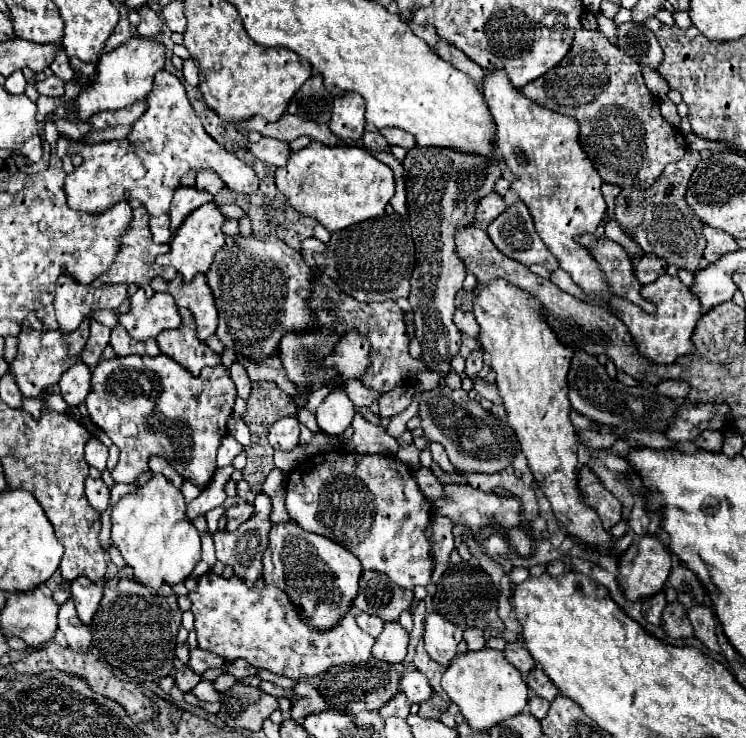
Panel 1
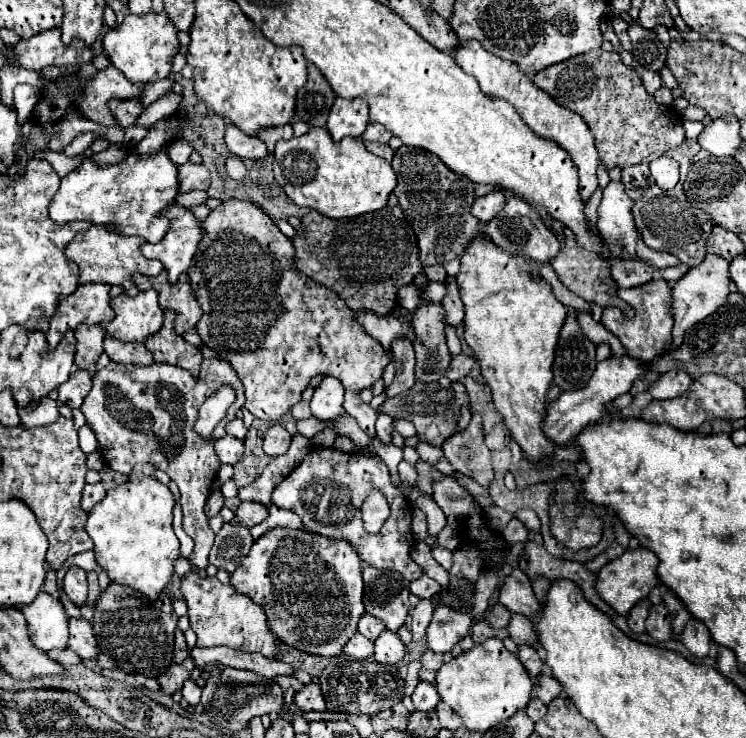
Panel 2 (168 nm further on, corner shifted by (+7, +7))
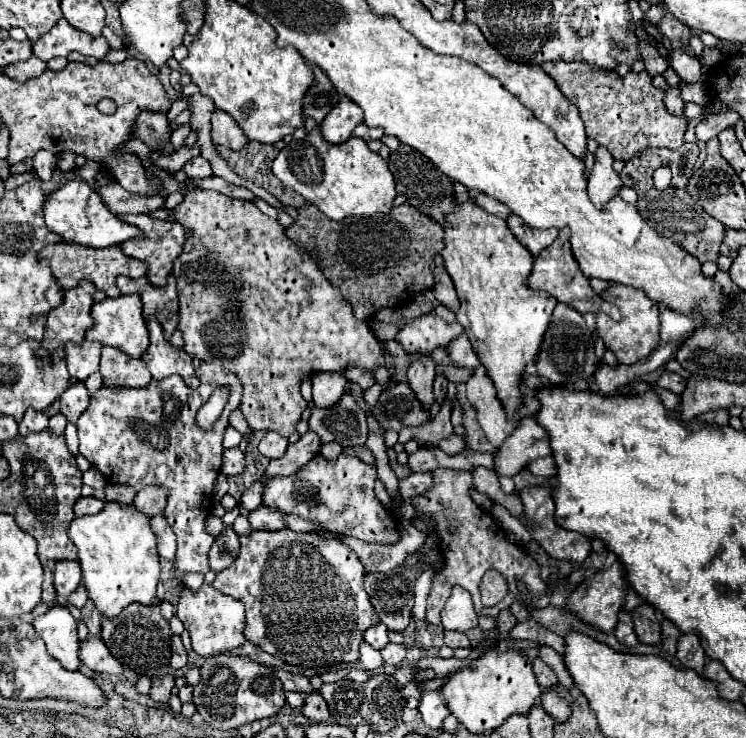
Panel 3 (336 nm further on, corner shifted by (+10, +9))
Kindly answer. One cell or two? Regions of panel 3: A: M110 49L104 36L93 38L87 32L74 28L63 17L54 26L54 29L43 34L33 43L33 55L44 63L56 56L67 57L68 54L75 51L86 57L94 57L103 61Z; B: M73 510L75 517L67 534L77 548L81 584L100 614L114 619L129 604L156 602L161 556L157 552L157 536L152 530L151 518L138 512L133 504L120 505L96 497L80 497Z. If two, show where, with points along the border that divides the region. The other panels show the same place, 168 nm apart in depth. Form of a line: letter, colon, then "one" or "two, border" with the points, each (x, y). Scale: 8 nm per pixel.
A: one
B: two, border (105, 501), (102, 509), (97, 513), (75, 517)

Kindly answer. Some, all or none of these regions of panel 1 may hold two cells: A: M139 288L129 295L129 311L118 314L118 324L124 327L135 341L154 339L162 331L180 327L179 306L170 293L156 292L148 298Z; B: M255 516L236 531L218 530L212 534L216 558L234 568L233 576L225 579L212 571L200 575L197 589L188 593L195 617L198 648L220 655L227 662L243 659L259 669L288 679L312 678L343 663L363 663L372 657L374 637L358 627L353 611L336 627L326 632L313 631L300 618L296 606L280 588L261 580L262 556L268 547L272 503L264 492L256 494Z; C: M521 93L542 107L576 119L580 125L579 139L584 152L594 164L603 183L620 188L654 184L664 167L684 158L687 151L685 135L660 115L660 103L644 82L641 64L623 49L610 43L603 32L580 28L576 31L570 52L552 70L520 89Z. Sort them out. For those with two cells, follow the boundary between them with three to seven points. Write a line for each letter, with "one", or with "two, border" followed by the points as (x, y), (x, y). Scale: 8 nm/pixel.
A: one
B: two, border (233, 575), (249, 587), (254, 586), (260, 580)
C: one

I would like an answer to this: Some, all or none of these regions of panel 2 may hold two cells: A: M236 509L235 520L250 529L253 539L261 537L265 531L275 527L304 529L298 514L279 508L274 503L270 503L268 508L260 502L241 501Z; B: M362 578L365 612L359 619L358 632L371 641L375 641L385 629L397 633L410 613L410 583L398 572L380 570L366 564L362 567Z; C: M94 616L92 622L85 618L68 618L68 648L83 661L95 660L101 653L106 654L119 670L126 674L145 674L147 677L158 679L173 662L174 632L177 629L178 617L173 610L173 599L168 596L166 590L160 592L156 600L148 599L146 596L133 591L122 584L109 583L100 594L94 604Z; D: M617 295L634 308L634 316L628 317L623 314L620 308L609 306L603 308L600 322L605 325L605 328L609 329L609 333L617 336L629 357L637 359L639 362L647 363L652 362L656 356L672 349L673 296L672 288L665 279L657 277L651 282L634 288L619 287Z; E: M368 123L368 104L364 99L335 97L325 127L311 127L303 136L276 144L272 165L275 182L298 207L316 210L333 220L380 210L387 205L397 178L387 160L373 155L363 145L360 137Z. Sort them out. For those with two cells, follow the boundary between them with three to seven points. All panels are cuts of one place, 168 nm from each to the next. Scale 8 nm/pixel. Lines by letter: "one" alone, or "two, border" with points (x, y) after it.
A: two, border (269, 508), (267, 515), (249, 528)
B: two, border (365, 612), (379, 618), (386, 628)
C: two, border (92, 622), (91, 629), (94, 640), (100, 651)
D: one
E: two, border (323, 127), (335, 141), (339, 141), (344, 136), (349, 135), (359, 139)

